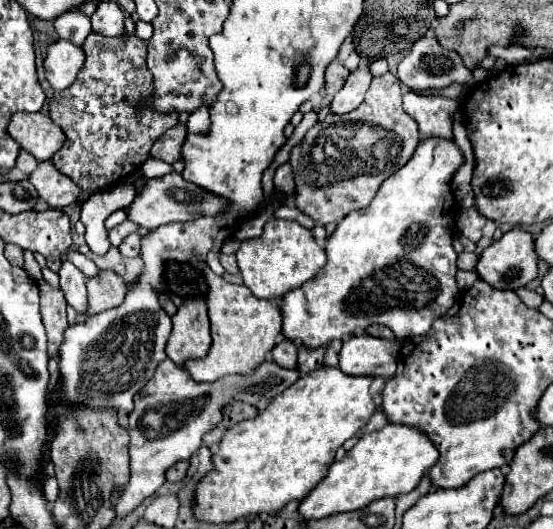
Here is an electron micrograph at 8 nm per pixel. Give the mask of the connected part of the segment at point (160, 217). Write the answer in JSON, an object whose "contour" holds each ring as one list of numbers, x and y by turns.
{"contour":[[171,171,169,175,163,175,159,179,149,179,143,187,143,191,135,197,135,201,125,207,127,219,137,223,139,227,145,229,157,229,161,225,173,223,173,221,191,221,197,219,201,215,219,215,219,211,225,207,223,199,211,195,211,193,203,193,203,189,199,189,197,185,187,183,181,173]]}

